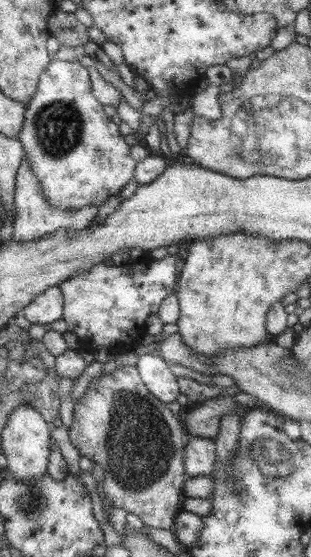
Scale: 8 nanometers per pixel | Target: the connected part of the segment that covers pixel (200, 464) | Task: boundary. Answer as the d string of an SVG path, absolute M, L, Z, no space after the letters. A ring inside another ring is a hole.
M189 437L184 447L184 466L188 477L209 475L218 458L214 439Z

